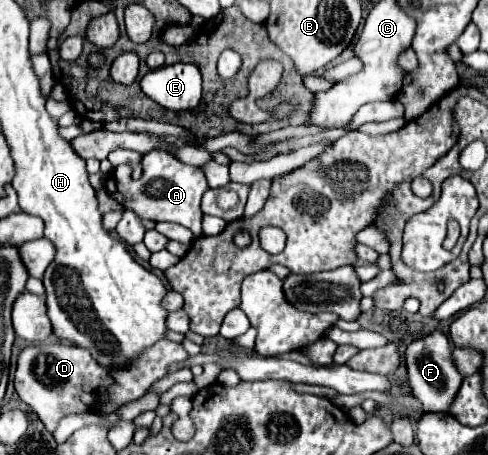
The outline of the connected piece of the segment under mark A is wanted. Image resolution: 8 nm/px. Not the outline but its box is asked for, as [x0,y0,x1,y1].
[105,150,209,236]

